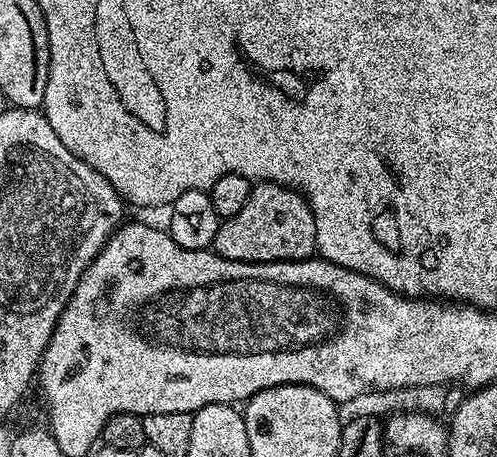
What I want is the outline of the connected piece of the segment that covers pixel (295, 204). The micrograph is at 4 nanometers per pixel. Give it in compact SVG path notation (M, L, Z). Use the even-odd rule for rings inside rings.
M278 182L256 183L247 204L222 221L211 247L214 254L236 262L294 262L314 257L316 248L315 216L309 201Z

